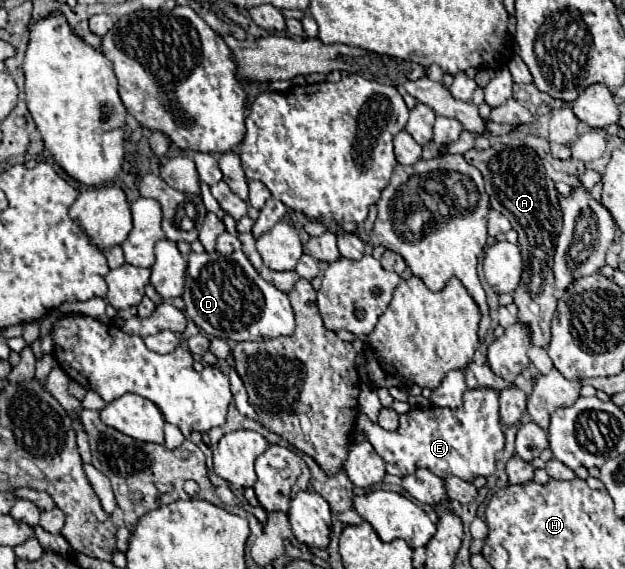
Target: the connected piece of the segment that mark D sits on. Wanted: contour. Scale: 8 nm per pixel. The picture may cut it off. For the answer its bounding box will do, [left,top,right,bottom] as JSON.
[182,251,294,341]

